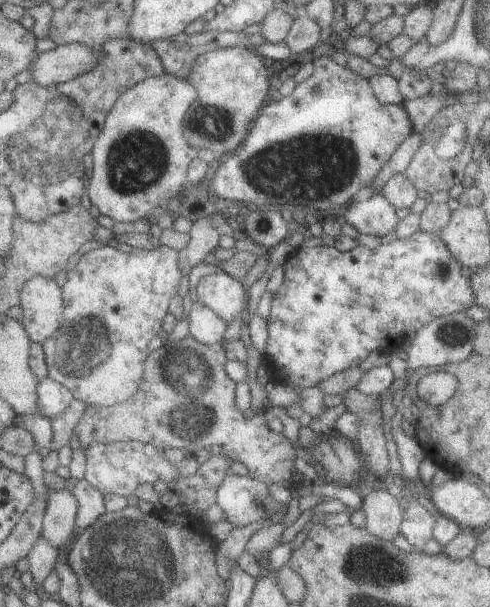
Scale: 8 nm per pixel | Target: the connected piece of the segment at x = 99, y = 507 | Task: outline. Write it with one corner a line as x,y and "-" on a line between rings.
83,478
73,482
71,491
76,501
74,525
79,531
90,526
103,512
104,494
89,485

